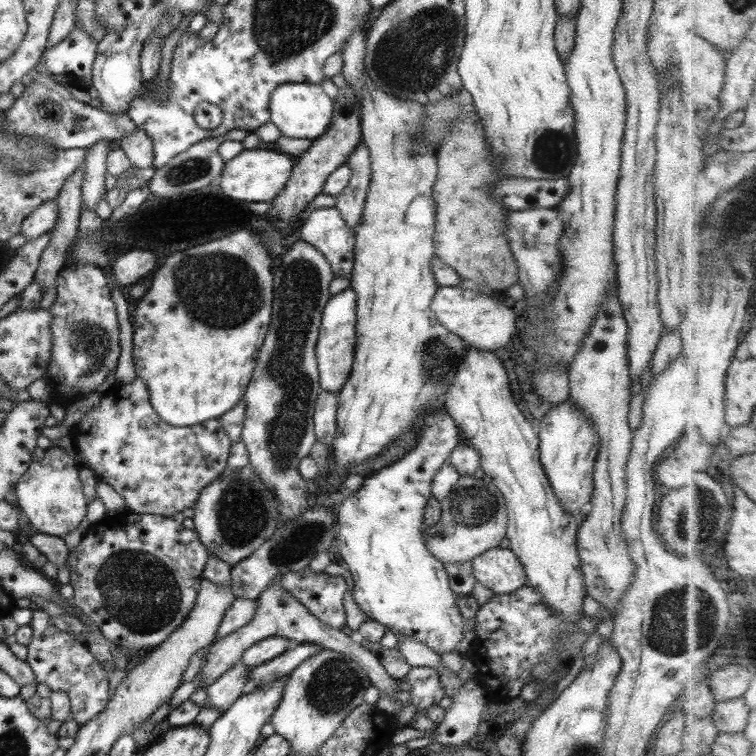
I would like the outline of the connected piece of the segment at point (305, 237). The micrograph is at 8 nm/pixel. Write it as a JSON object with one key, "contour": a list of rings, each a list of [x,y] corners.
{"contour":[[[313,209],[296,234],[301,241],[323,255],[333,276],[351,278],[354,232],[341,220],[337,209]]]}

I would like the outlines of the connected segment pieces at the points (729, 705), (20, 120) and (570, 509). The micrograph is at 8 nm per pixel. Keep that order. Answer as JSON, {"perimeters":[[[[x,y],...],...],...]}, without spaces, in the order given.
{"perimeters":[[[[745,698],[716,702],[715,710],[711,716],[720,732],[725,734],[741,734],[745,732],[751,714]]],[[[37,62],[35,70],[38,74],[32,83],[25,86],[19,98],[4,112],[1,122],[1,137],[15,141],[43,141],[58,150],[67,148],[85,149],[101,139],[119,143],[123,136],[129,136],[136,126],[126,115],[107,115],[99,108],[77,102],[68,90],[53,80],[49,72],[45,72],[43,62]]],[[[569,400],[551,405],[535,422],[539,463],[558,504],[571,517],[582,517],[593,493],[592,473],[598,454],[597,434],[589,420]]]]}

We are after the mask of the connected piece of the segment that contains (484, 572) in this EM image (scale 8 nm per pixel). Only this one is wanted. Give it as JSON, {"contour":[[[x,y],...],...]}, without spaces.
{"contour":[[[495,547],[470,560],[476,583],[497,596],[508,596],[525,585],[525,572],[508,548]]]}

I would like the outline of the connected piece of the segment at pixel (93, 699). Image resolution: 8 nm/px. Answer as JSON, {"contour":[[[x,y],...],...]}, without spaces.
{"contour":[[[32,606],[31,640],[27,644],[25,663],[33,671],[37,683],[46,684],[51,691],[65,691],[69,697],[69,712],[78,726],[89,723],[105,708],[109,697],[109,678],[107,672],[87,652],[85,645],[72,638],[67,631],[61,631],[51,624],[51,617],[40,608]]]}

